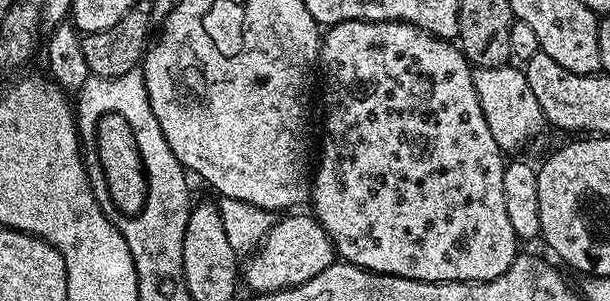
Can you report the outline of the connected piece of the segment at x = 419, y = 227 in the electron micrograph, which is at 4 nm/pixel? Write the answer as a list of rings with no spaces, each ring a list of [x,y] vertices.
[[[345,21],[339,25],[331,25],[325,30],[320,41],[320,73],[326,76],[326,82],[322,85],[322,101],[326,104],[326,130],[322,133],[322,158],[318,161],[318,170],[312,176],[312,188],[310,191],[309,204],[314,205],[313,216],[317,218],[324,231],[330,236],[334,245],[335,254],[341,260],[351,261],[361,269],[368,269],[371,273],[387,273],[404,279],[420,279],[421,281],[491,281],[508,267],[512,267],[515,257],[520,253],[520,242],[512,231],[512,222],[508,220],[508,211],[504,208],[504,154],[496,139],[492,139],[492,131],[488,131],[488,119],[484,119],[484,111],[480,107],[480,99],[476,95],[476,83],[474,82],[474,69],[467,61],[461,48],[453,40],[444,37],[433,37],[428,31],[424,31],[415,25],[409,25],[403,21]]]

